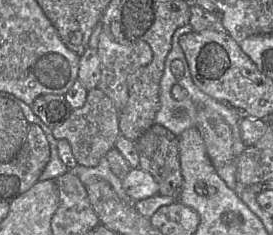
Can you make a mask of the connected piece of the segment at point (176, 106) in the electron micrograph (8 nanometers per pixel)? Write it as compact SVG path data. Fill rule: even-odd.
M190 24L178 28L172 36L172 47L165 60L165 67L162 78L160 80L160 107L155 116L155 124L160 124L170 130L177 137L180 136L186 129L196 127L196 115L199 108L208 107L220 114L231 128L233 136L233 153L235 158L238 157L246 148L240 135L240 117L228 109L225 105L202 92L193 82L190 69L184 55L184 52L179 44L181 35L192 31ZM179 59L183 63L184 73L181 77L176 77L171 72L171 63L173 60ZM174 85L179 85L188 93L188 98L184 100L176 100L172 96L172 88Z

